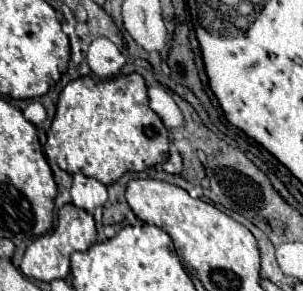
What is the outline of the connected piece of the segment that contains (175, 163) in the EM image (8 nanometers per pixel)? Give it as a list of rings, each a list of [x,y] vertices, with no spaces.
[[[173,149],[171,151],[171,155],[169,155],[169,159],[163,163],[163,171],[167,171],[167,173],[181,173],[181,155]]]

